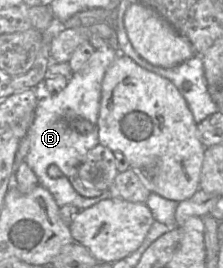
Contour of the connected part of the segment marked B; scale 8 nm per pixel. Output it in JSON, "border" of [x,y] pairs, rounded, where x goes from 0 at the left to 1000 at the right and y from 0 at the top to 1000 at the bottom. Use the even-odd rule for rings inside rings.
{"border":[[[448,179],[417,194],[408,213],[395,220],[386,239],[341,272],[327,272],[305,291],[305,310],[296,325],[256,354],[184,354],[175,347],[175,366],[152,407],[148,444],[135,470],[135,481],[108,519],[94,526],[121,526],[126,545],[135,537],[135,560],[108,590],[108,604],[139,627],[170,664],[175,690],[211,705],[251,757],[274,772],[283,765],[332,765],[336,772],[372,784],[381,776],[408,772],[422,761],[448,754],[453,746],[493,739],[484,713],[462,716],[435,735],[390,739],[359,728],[323,694],[318,664],[336,660],[350,649],[345,623],[390,575],[399,560],[422,552],[439,534],[439,425],[453,366],[453,317],[457,299],[471,280],[475,261],[511,228],[511,220],[534,201],[529,187],[511,179]],[[287,433],[359,433],[399,451],[413,466],[413,481],[390,500],[359,500],[341,485],[323,481],[300,463],[300,444],[287,444]],[[229,616],[251,616],[269,634],[265,660],[220,657],[211,646],[215,627]]]}

